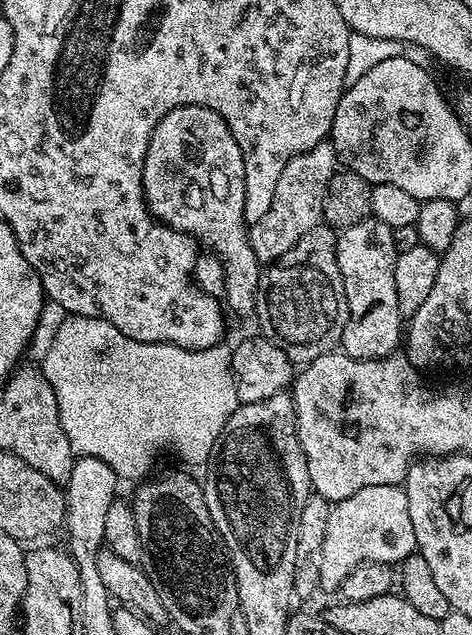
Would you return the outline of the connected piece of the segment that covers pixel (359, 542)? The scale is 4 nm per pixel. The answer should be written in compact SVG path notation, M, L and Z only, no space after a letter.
M369 485L365 489L357 489L349 497L338 500L331 507L328 517L328 528L325 529L324 544L318 555L318 586L342 588L345 577L357 565L362 563L389 563L399 565L403 560L416 554L415 534L413 533L413 517L409 517L409 501L406 490L399 485Z

